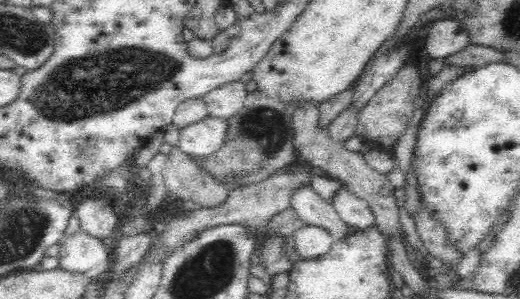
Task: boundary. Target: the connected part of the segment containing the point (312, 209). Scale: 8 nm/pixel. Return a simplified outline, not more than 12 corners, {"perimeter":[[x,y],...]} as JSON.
{"perimeter":[[310,186],[290,206],[307,225],[326,229],[335,242],[355,232]]}

